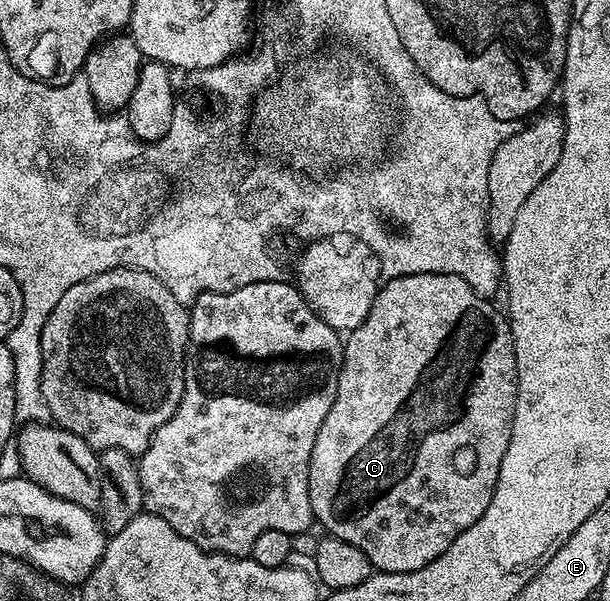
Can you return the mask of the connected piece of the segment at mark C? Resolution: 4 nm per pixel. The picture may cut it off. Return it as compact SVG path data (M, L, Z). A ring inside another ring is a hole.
M420 273L390 277L378 288L371 303L371 311L367 311L367 319L363 319L363 323L359 323L359 327L344 338L335 403L331 403L327 419L323 419L323 427L319 427L319 435L315 435L315 447L311 451L309 494L313 516L319 525L321 521L324 532L359 547L359 551L367 555L374 570L383 573L414 573L427 567L427 563L439 559L439 555L443 555L443 551L447 551L454 539L467 531L467 527L471 527L471 523L478 521L483 511L487 511L487 503L491 503L491 495L499 479L499 467L503 463L503 455L507 455L517 402L517 364L513 336L506 314L502 310L500 313L493 303L478 295L466 281L459 279L459 275Z

